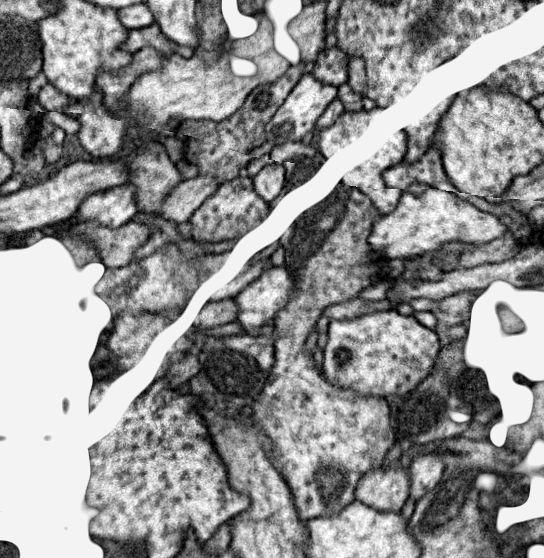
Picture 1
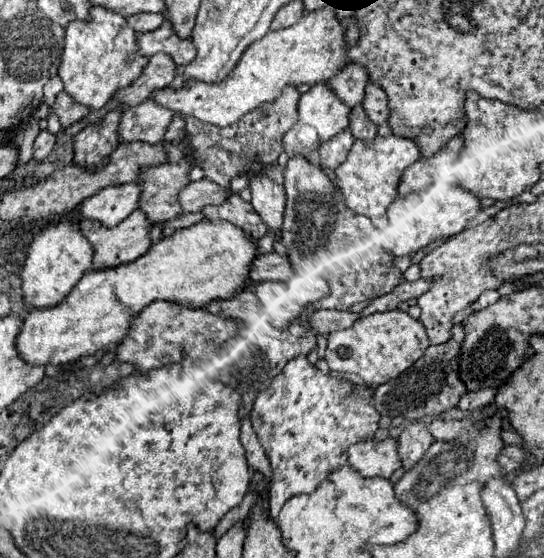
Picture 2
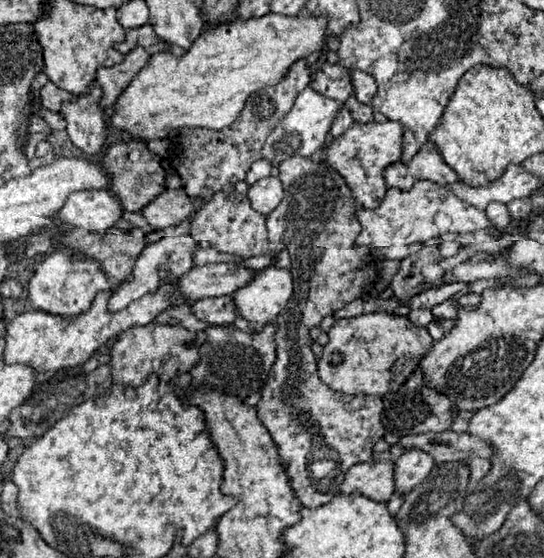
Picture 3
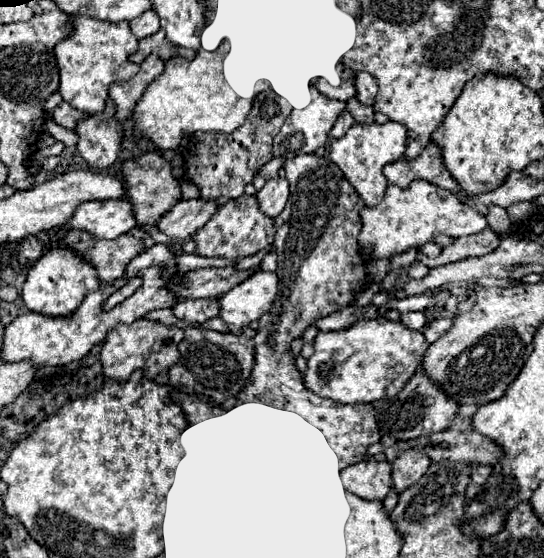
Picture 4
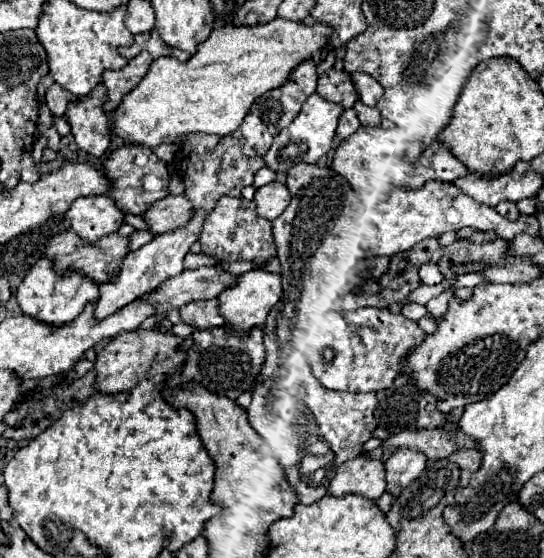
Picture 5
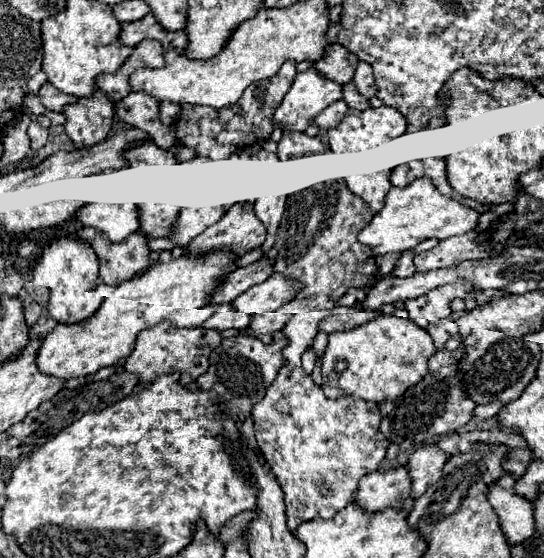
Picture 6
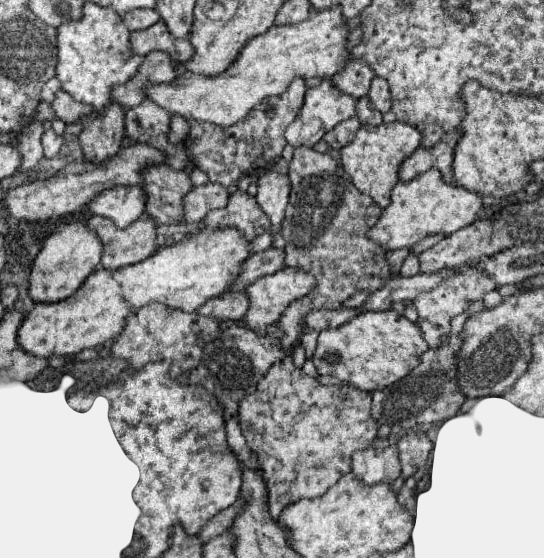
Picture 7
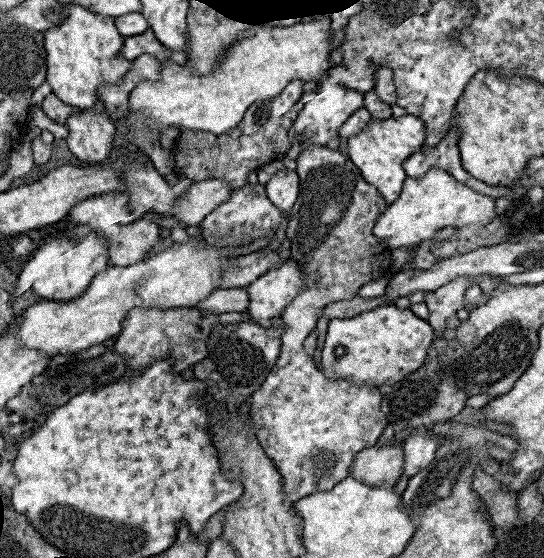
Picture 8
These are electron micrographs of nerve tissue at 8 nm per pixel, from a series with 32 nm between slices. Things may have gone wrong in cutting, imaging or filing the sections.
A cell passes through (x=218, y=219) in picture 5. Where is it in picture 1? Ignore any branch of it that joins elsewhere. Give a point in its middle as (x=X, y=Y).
(x=234, y=209)

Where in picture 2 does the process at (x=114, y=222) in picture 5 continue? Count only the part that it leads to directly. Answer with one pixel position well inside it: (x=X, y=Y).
(x=113, y=205)

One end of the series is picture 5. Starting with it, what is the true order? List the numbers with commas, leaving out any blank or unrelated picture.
5, 3, 4, 1, 8, 6, 7, 2

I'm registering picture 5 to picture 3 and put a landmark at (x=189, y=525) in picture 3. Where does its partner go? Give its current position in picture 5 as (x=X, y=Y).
(x=179, y=528)

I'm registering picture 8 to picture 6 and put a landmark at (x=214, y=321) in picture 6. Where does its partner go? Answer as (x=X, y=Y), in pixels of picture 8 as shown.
(x=215, y=303)

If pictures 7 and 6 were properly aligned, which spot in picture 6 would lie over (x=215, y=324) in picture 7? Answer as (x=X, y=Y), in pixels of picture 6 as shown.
(x=223, y=335)

